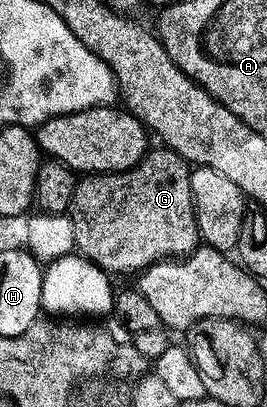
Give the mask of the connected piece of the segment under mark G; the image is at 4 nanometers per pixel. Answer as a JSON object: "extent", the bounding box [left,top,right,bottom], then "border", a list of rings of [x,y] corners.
{"extent":[69,150,200,277],"border":[[[152,150],[132,171],[84,178],[72,199],[69,214],[77,233],[76,248],[100,270],[112,276],[135,277],[161,262],[182,261],[200,250],[198,217],[195,216],[195,199],[190,187],[192,168],[177,152],[160,150]]]}

